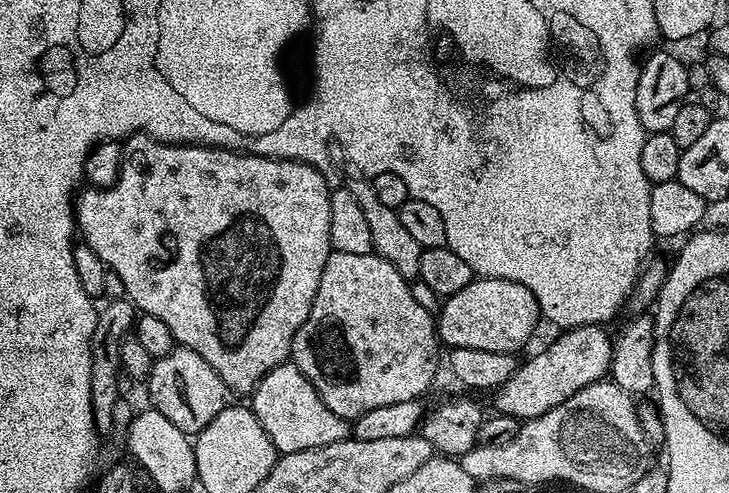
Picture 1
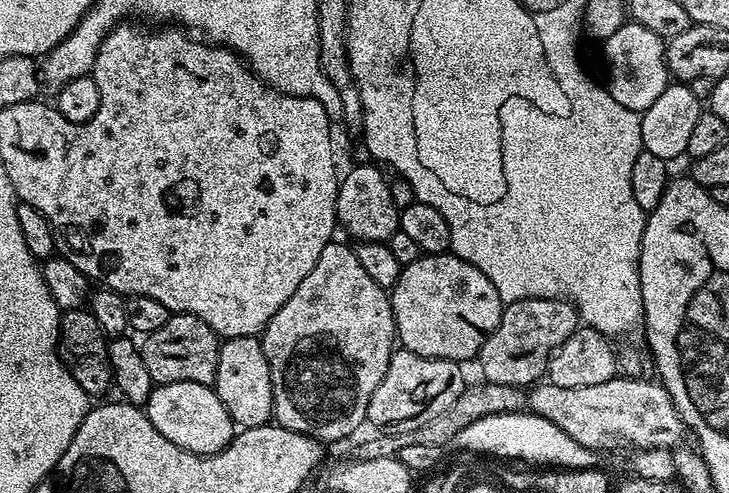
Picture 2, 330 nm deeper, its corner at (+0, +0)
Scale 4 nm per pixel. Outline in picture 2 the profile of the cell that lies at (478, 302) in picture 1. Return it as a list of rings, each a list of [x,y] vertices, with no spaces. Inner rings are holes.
[[[424,254],[419,260],[403,265],[400,269],[400,277],[398,282],[390,290],[392,298],[392,309],[394,310],[394,318],[396,319],[396,335],[399,343],[406,350],[410,350],[419,356],[426,358],[434,358],[435,360],[455,360],[457,362],[465,362],[471,358],[479,357],[480,348],[486,342],[486,338],[490,338],[490,334],[498,326],[500,321],[500,313],[502,311],[502,301],[498,290],[494,290],[494,286],[490,286],[490,278],[486,278],[482,274],[482,270],[478,270],[474,266],[470,266],[470,262],[459,260],[458,257],[451,254]]]

